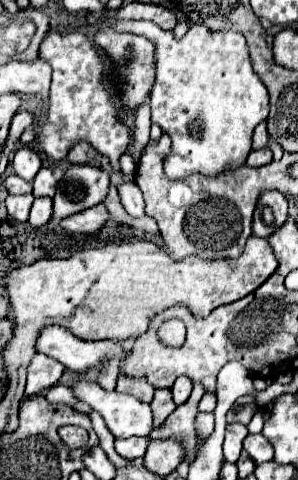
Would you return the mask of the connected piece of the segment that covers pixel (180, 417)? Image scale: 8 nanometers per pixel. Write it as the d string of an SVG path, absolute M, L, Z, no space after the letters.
M194 383L192 395L190 399L180 405L160 427L150 431L150 439L168 439L168 437L176 437L178 441L184 443L186 449L186 459L192 463L196 453L198 453L198 441L196 441L196 431L194 431L194 417L198 413L198 401L202 399L206 391L202 389L202 385Z

